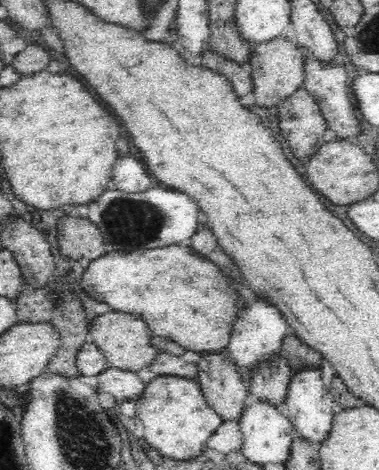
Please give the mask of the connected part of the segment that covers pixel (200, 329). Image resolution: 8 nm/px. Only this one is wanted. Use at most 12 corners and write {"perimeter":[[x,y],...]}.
{"perimeter":[[188,244],[110,251],[78,282],[152,335],[224,350],[240,299]]}

